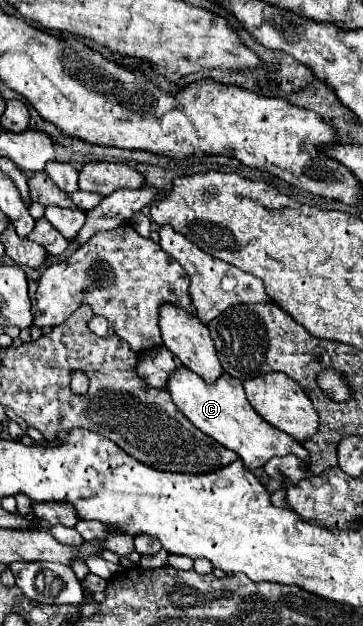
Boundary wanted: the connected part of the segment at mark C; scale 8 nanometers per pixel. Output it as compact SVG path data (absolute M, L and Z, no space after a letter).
M181 367L171 375L167 389L173 397L173 403L191 419L191 423L223 447L235 451L247 469L253 471L257 467L263 467L271 457L283 457L289 453L297 455L305 467L309 465L309 453L305 451L305 447L293 441L291 435L269 427L269 423L265 423L265 419L261 419L261 415L257 415L253 407L249 407L241 381L233 379L231 375L223 373L215 385L207 385L199 375L195 375L187 367Z

